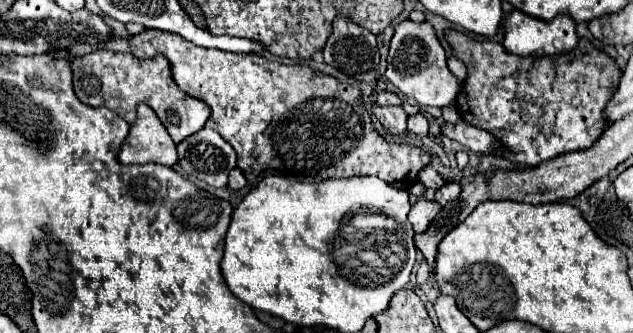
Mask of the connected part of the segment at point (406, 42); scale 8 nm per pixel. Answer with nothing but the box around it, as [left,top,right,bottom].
[387,19,461,107]

